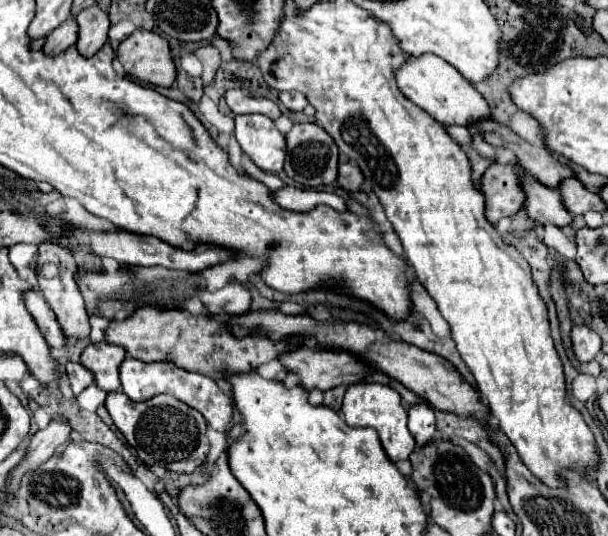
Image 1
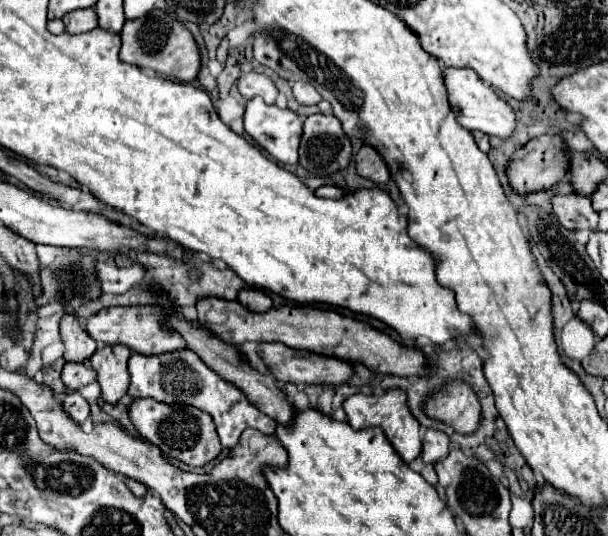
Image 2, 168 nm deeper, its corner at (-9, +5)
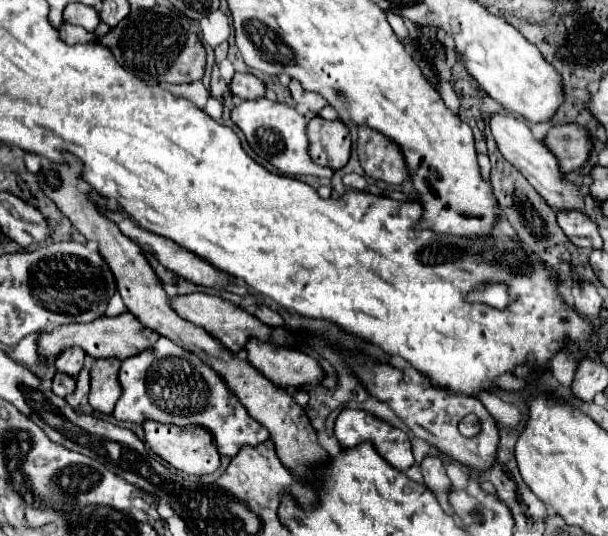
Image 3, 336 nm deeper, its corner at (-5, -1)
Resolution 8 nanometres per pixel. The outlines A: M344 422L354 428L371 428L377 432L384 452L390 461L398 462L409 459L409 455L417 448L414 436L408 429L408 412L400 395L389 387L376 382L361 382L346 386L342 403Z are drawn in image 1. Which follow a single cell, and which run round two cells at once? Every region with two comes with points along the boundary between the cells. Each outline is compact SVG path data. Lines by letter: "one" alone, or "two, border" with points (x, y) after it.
A: one

